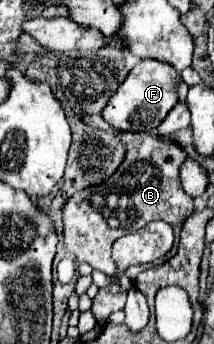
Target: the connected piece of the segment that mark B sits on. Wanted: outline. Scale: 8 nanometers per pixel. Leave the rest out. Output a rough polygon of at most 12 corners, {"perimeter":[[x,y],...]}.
{"perimeter":[[156,135],[128,147],[110,181],[74,193],[64,241],[116,271],[118,237],[156,219],[178,235],[194,213],[186,153]]}

